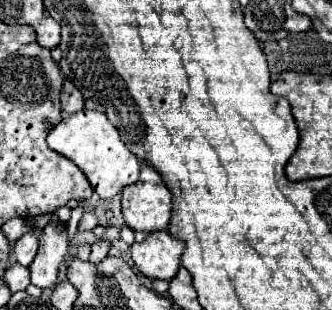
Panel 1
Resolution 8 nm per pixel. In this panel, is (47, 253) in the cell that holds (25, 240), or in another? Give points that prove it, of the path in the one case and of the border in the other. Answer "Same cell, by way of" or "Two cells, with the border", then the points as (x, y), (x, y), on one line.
Two cells, with the border (28, 267), (30, 267), (30, 264), (32, 264), (34, 258), (36, 257), (36, 254), (38, 253), (38, 238)

